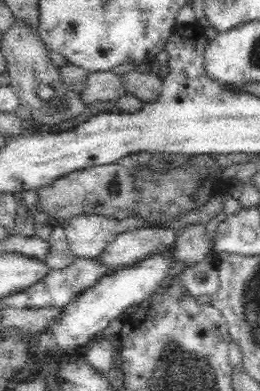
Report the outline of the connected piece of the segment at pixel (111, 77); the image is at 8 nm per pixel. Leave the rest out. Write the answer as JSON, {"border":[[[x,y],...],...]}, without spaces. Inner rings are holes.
{"border":[[[96,70],[86,74],[82,89],[81,100],[87,104],[93,102],[112,100],[127,94],[125,85],[112,71]]]}

